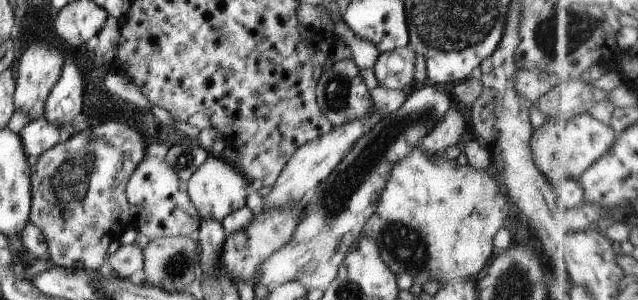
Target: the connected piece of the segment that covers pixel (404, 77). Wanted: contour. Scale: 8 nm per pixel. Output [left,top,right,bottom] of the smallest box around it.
[372,46,416,91]

